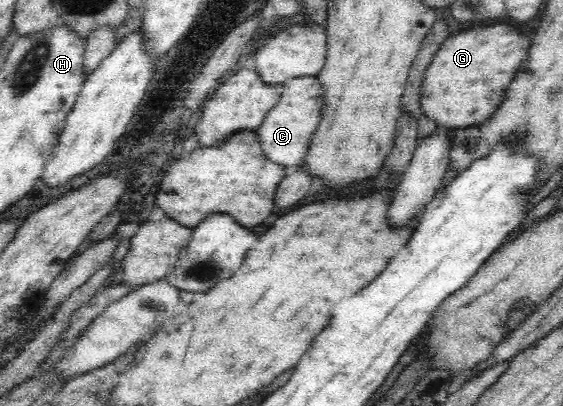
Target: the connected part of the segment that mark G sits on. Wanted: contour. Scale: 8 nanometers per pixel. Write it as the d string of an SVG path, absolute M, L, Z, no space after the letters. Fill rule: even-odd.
M507 25L477 27L451 35L424 72L420 92L422 113L447 131L485 123L499 107L515 67L527 59L527 47L531 47L531 39Z

